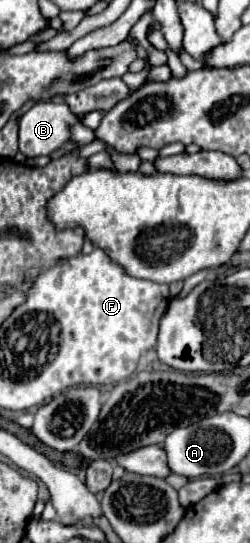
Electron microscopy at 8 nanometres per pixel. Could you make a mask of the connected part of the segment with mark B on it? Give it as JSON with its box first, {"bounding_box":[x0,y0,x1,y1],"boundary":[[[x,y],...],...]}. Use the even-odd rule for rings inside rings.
{"bounding_box":[19,102,79,156],"boundary":[[[37,102],[21,118],[19,150],[27,156],[51,156],[71,140],[71,128],[79,118],[67,104]]]}

